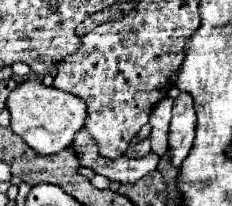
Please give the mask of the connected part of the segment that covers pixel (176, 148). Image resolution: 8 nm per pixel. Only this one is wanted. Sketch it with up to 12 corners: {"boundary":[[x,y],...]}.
{"boundary":[[181,92],[169,126],[169,154],[175,168],[187,158],[195,136],[195,110]]}

